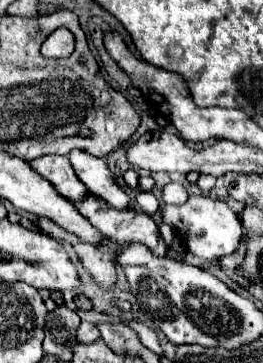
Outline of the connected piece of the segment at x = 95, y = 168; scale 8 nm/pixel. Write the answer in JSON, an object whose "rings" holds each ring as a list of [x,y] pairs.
{"rings":[[[73,149],[69,153],[71,165],[75,169],[75,175],[87,185],[87,189],[105,199],[113,207],[127,207],[129,205],[129,195],[115,183],[105,159],[93,157],[87,151]]]}

